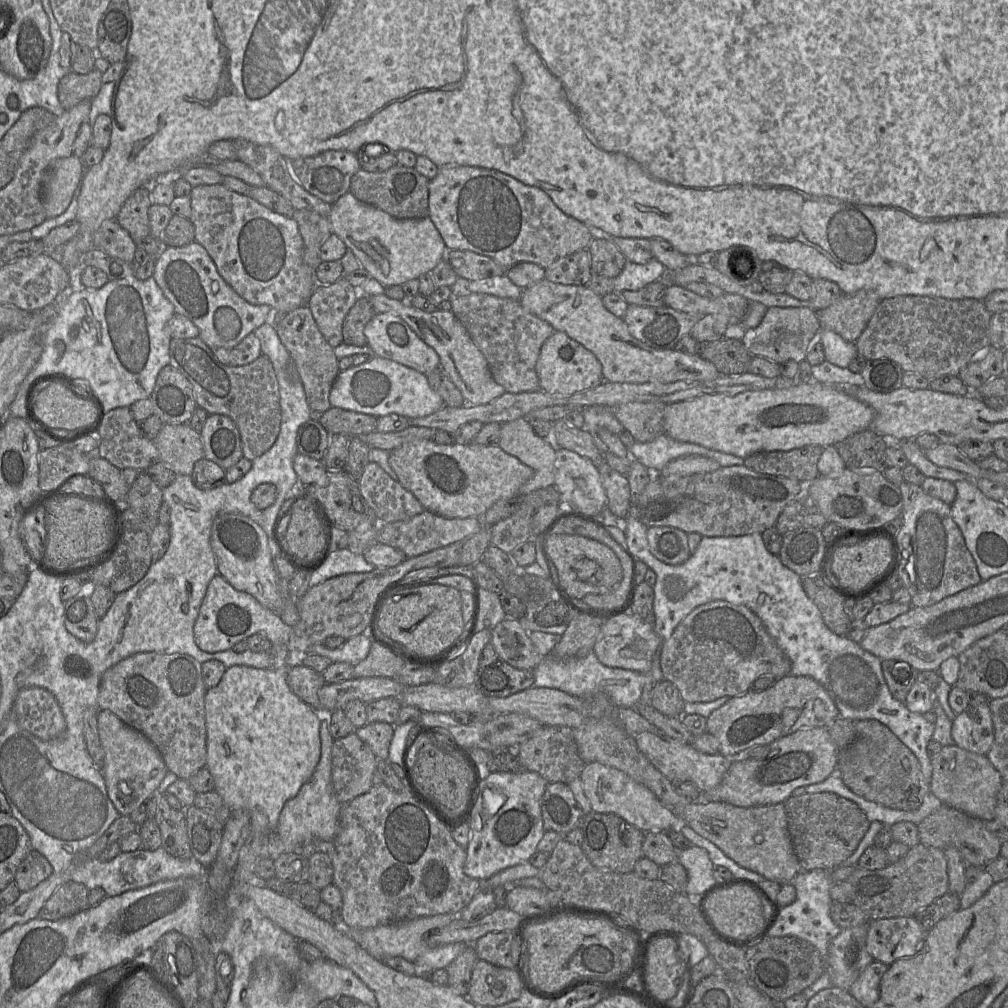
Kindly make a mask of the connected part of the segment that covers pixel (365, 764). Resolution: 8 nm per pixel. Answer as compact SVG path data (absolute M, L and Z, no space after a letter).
M355 733L334 740L331 781L341 804L347 804L371 789L377 761L373 751Z

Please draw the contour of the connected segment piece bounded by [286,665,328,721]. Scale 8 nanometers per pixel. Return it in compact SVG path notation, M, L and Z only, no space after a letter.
M298 665L289 668L286 681L291 691L312 707L319 720L323 721L324 713L328 711L321 706L318 698L318 691L325 684L322 675L305 665Z

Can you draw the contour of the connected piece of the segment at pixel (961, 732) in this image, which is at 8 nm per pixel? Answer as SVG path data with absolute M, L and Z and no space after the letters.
M988 702L968 706L952 722L955 745L967 751L986 755L994 742L994 727Z

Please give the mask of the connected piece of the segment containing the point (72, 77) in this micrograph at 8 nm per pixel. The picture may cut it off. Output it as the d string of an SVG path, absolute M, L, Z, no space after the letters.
M94 68L89 73L67 73L58 84L58 99L64 110L69 110L83 100L92 100L103 85L102 72Z

